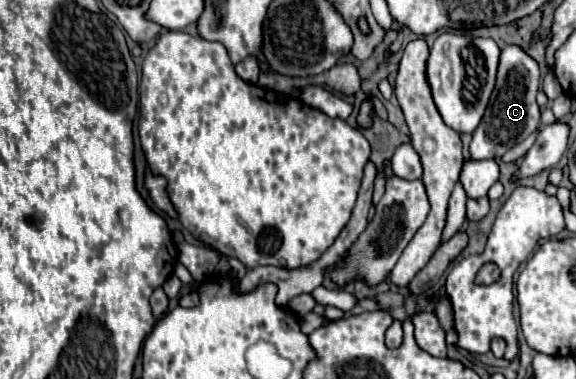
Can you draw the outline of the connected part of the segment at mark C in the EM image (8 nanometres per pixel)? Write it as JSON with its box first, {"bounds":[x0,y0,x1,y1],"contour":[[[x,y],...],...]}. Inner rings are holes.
{"bounds":[470,45,540,159],"contour":[[[516,45],[504,47],[496,75],[496,87],[470,143],[472,159],[500,159],[508,149],[522,143],[540,127],[540,107],[536,103],[538,85],[540,85],[538,63],[534,63],[534,59],[530,59],[530,55],[526,55]]]}

